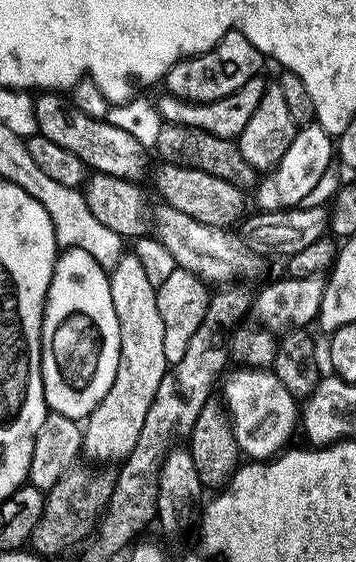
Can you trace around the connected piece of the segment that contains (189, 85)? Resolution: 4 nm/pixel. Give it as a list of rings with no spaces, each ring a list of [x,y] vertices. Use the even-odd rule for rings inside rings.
[[[232,31],[224,34],[224,38],[220,38],[220,42],[212,50],[176,62],[176,66],[172,66],[172,70],[168,70],[166,75],[165,91],[181,100],[190,100],[193,104],[216,102],[220,98],[228,98],[228,94],[240,90],[244,82],[259,75],[263,71],[262,63],[262,52],[256,50],[256,46],[252,46],[252,42],[248,42],[244,34]]]

